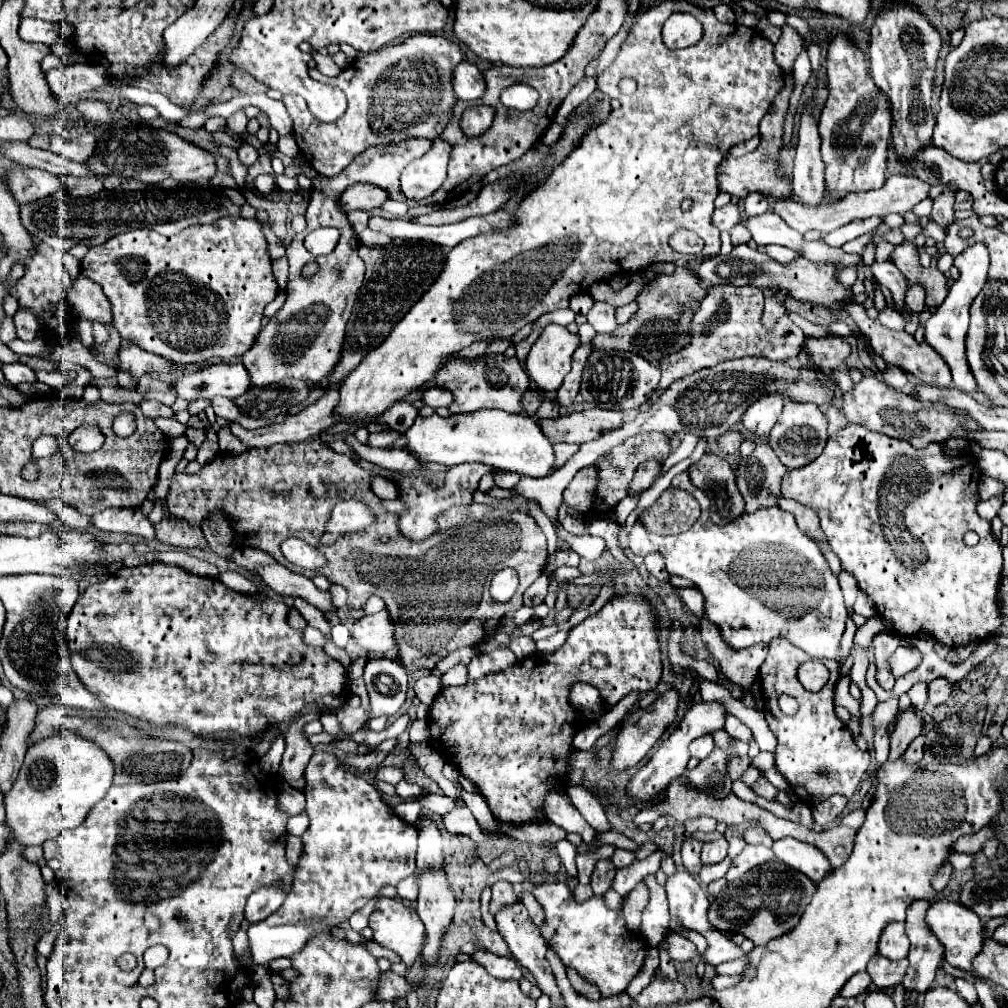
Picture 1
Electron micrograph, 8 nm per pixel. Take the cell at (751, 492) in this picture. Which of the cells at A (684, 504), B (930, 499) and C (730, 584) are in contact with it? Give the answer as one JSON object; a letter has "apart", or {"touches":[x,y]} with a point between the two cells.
{"A":"apart","B":{"touches":[780,480]},"C":{"touches":[760,508]}}

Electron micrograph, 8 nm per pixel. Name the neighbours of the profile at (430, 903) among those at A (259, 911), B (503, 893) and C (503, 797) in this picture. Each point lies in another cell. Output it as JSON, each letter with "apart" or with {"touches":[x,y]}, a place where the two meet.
{"A":"apart","B":"apart","C":"apart"}

